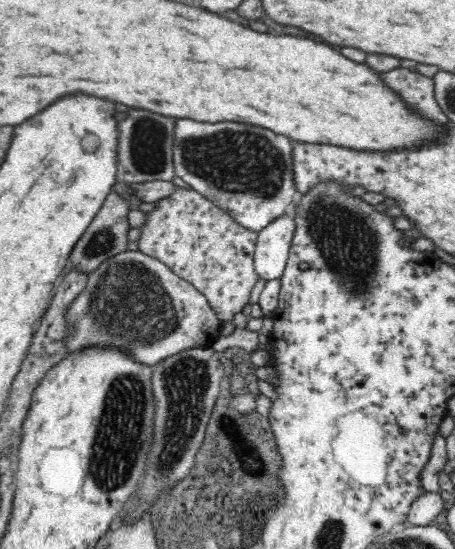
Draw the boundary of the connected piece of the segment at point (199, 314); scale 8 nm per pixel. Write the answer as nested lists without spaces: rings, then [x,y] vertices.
[[[140,250],[116,253],[90,271],[86,287],[68,305],[64,318],[64,358],[86,348],[116,348],[146,366],[188,347],[213,347],[222,324],[203,293]]]

